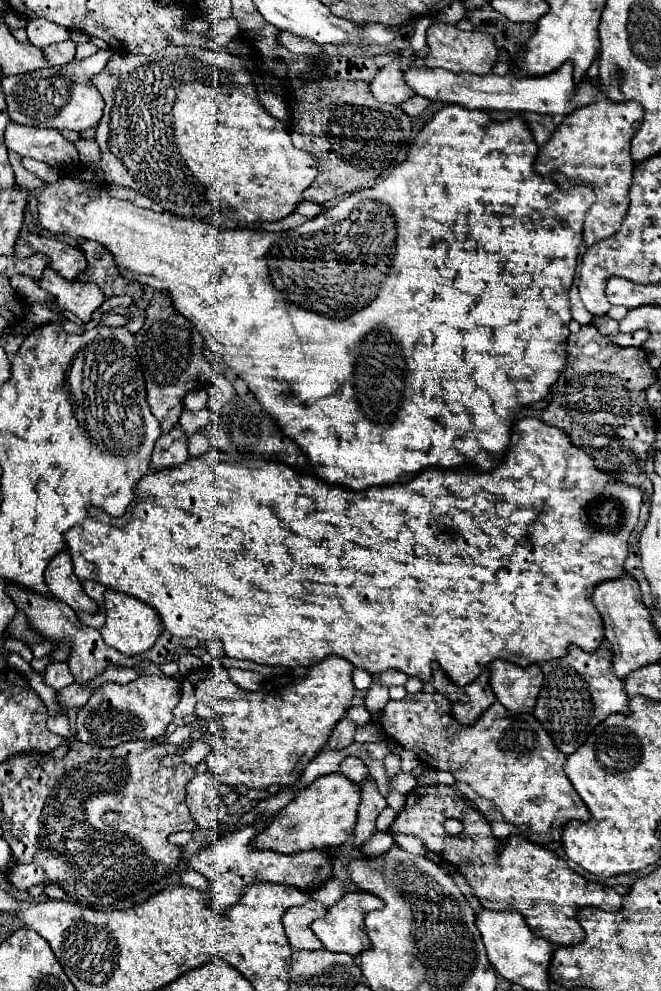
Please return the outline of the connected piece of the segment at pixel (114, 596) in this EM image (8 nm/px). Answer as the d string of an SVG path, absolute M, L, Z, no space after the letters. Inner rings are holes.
M119 591L105 593L105 617L107 617L107 621L101 629L105 643L109 647L121 651L123 655L129 655L129 657L145 653L147 649L151 649L163 631L161 619L159 619L157 611L151 609L151 605L147 605L147 603L127 595L127 593L119 593Z

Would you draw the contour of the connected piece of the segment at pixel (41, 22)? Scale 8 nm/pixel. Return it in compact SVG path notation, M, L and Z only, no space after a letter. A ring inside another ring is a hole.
M31 19L25 29L27 29L29 43L35 47L47 47L47 45L61 43L61 41L69 39L67 29L63 29L61 25L55 25L47 19Z

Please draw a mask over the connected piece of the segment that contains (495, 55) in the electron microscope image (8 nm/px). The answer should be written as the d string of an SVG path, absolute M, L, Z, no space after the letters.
M433 23L427 29L427 45L429 45L429 55L425 57L425 67L435 69L435 67L443 67L447 71L471 71L477 75L487 75L491 73L491 69L495 67L497 59L499 59L499 51L495 47L495 41L489 33L483 31L461 31L453 25L445 25L445 23Z

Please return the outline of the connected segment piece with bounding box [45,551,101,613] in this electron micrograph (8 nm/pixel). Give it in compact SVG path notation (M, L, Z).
M63 551L51 559L51 563L47 565L47 571L45 571L45 583L47 583L49 591L57 599L67 603L73 611L87 611L87 613L101 611L101 607L91 597L87 597L81 581L75 577L71 557L67 551Z

